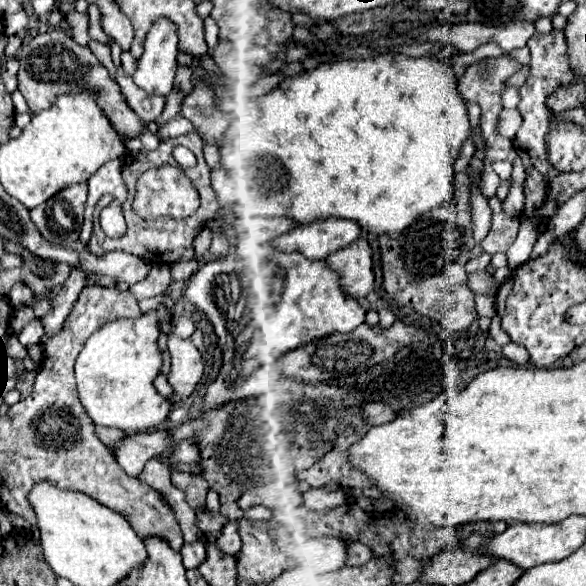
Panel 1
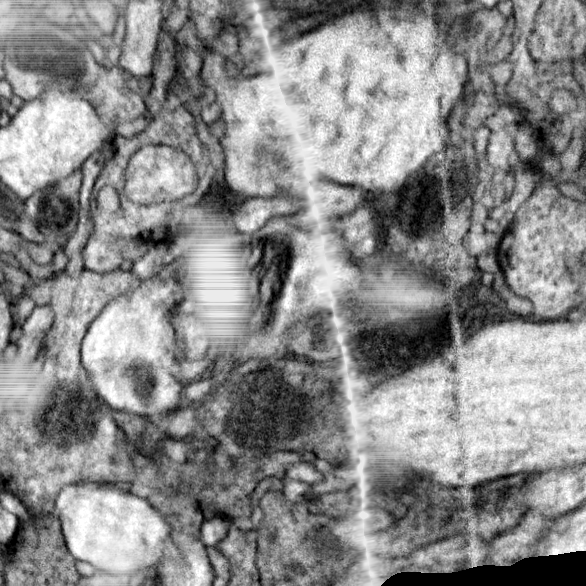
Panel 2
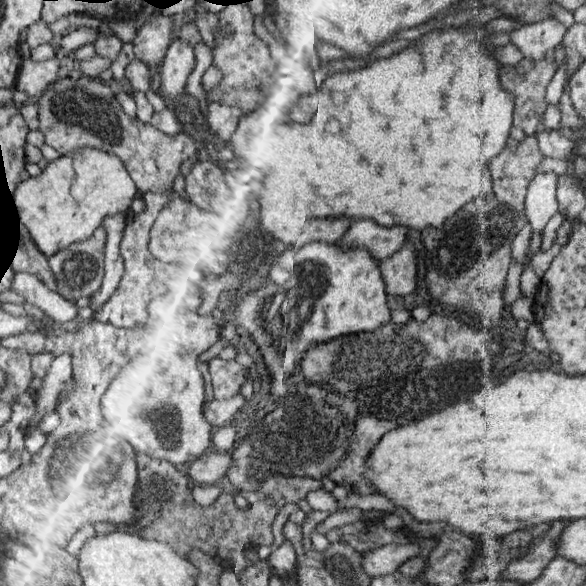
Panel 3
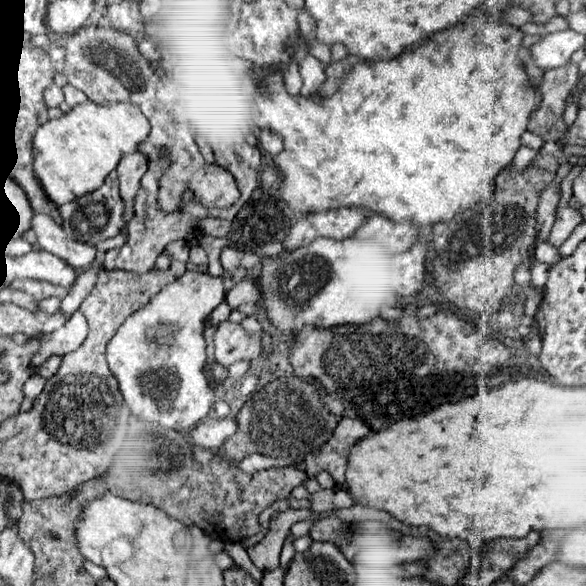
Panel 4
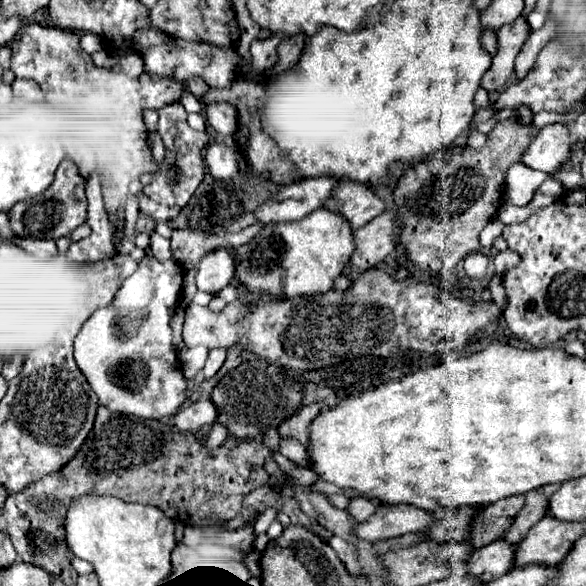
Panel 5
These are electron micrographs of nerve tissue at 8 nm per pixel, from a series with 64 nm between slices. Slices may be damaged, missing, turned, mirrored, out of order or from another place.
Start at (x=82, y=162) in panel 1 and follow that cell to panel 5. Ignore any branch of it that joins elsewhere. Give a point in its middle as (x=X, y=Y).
(x=17, y=157)

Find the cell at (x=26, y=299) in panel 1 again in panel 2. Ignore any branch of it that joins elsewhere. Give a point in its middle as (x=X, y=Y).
(x=17, y=275)

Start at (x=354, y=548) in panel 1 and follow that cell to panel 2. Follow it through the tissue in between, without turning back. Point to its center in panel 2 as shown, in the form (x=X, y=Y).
(x=382, y=521)

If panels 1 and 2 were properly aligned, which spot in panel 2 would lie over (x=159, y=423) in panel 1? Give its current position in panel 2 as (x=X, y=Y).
(x=169, y=401)

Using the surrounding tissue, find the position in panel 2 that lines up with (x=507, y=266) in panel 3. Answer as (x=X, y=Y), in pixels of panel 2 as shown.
(x=470, y=217)

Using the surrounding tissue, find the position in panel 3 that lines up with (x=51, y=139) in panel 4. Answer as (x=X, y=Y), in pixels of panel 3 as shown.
(x=32, y=198)

